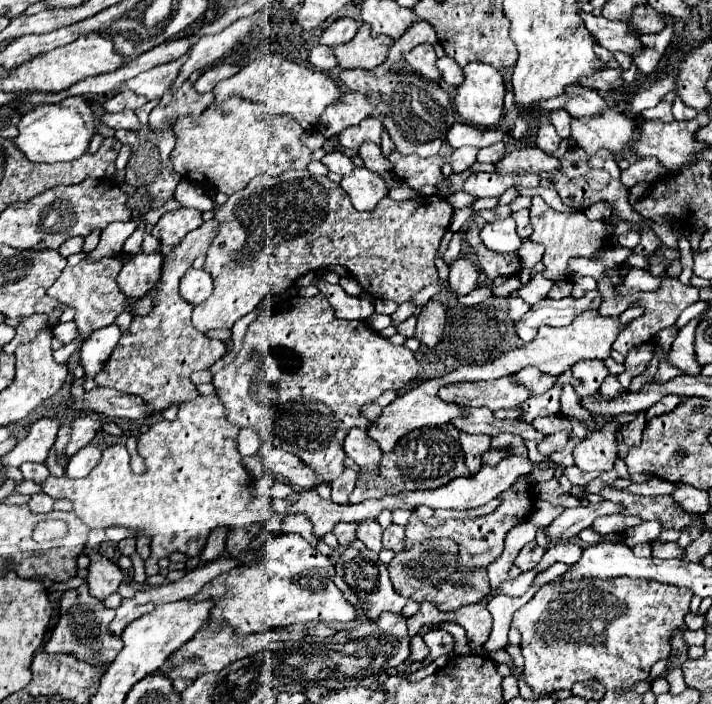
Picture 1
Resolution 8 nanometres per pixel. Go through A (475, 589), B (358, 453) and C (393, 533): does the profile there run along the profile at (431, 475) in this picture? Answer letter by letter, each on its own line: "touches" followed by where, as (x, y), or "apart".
A: apart
B: touches (379, 467)
C: apart

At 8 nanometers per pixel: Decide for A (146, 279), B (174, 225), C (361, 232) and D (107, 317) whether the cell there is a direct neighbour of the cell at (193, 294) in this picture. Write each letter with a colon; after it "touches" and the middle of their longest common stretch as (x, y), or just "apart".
A: apart
B: apart
C: touches (213, 286)
D: apart

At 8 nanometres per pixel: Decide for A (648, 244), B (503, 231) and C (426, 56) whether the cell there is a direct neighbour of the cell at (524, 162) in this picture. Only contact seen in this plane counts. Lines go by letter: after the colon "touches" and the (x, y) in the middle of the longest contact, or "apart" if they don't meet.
A: touches (559, 169)
B: apart
C: apart

